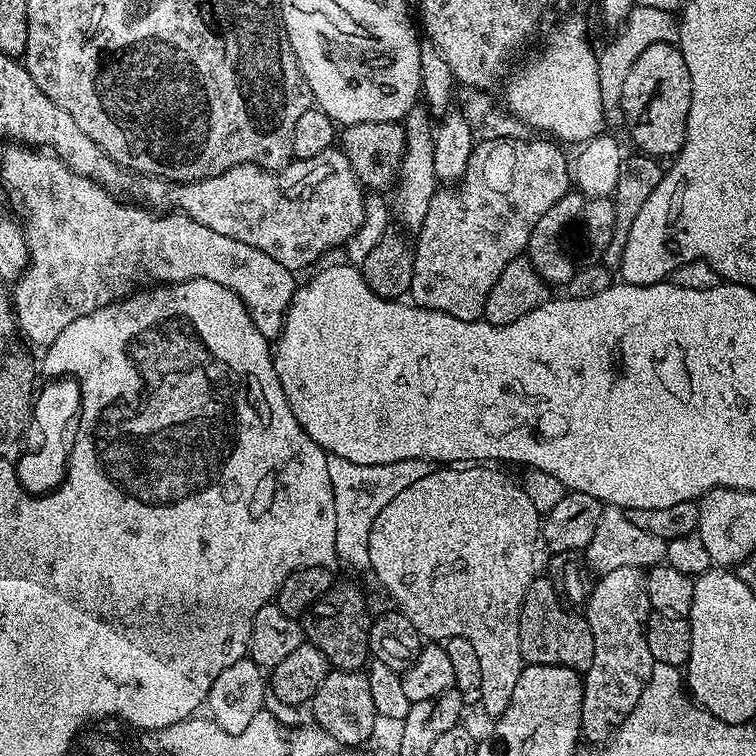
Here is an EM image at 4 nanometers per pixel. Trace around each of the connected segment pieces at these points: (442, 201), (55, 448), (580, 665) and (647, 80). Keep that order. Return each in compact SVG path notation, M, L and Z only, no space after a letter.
M484 138L484 141L477 143L472 149L472 153L468 158L468 165L463 176L458 181L460 189L455 192L455 187L444 186L436 193L436 197L430 202L430 210L426 214L426 218L422 222L422 226L418 229L417 240L414 240L414 270L412 271L412 287L410 289L411 303L417 308L429 308L430 310L438 310L442 314L450 314L459 320L478 320L484 315L484 303L490 294L490 290L494 286L494 282L498 282L498 274L502 274L502 270L510 263L515 256L521 255L527 249L528 239L530 238L530 230L534 230L534 222L538 222L538 218L542 218L542 214L546 214L546 210L550 210L550 206L554 206L554 202L558 202L558 198L562 198L573 187L573 173L570 171L570 160L564 157L565 149L559 143L553 142L548 138L536 138L540 140L525 139L491 139Z
M72 377L54 378L46 383L48 384L43 389L41 387L35 395L31 415L33 425L36 424L43 440L34 450L23 451L19 455L20 460L18 458L15 463L16 479L24 491L32 495L47 495L55 491L64 480L68 460L66 430L69 431L77 419L81 404L80 384Z
M547 578L533 579L526 590L524 601L520 607L520 653L525 665L541 664L542 666L566 666L578 673L585 673L594 662L594 634L590 634L590 626L583 615L580 616L562 599L561 593Z
M675 43L648 46L638 55L622 84L618 108L624 111L628 132L643 155L672 158L680 151L686 138L691 93L690 70L686 70L686 58Z

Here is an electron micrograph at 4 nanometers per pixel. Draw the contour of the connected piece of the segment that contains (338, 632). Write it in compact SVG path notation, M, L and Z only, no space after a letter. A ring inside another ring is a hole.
M336 582L333 583L330 590L326 590L326 594L322 594L322 598L318 598L318 602L314 602L309 606L308 611L302 617L302 627L307 643L313 644L327 658L333 669L342 672L358 672L370 660L368 639L370 638L370 626L373 619L373 613L368 613L368 604L364 601L364 596L359 590L352 584Z

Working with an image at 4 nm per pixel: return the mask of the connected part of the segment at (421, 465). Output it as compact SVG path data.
M328 457L330 482L334 490L334 522L336 523L336 554L339 563L349 564L352 568L368 568L370 562L370 530L374 518L402 490L414 486L414 482L425 480L430 471L427 460L403 460L393 464L355 464L346 462L346 458Z

